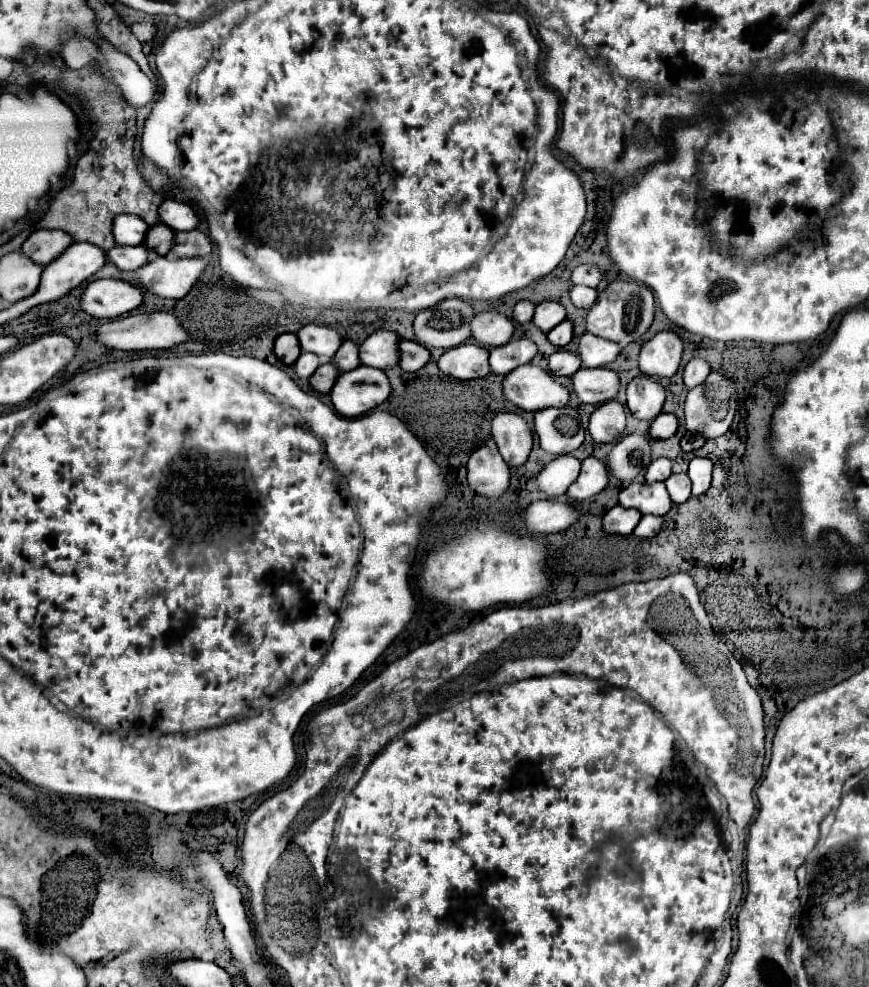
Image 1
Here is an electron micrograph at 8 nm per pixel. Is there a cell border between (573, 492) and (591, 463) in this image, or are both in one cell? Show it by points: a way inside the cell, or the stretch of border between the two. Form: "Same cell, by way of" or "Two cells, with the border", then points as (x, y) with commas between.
Same cell, by way of (579, 493), (589, 482)

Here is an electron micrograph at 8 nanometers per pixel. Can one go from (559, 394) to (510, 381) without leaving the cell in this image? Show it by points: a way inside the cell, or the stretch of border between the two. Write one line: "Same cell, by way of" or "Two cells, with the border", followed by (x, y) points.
Same cell, by way of (550, 389)

